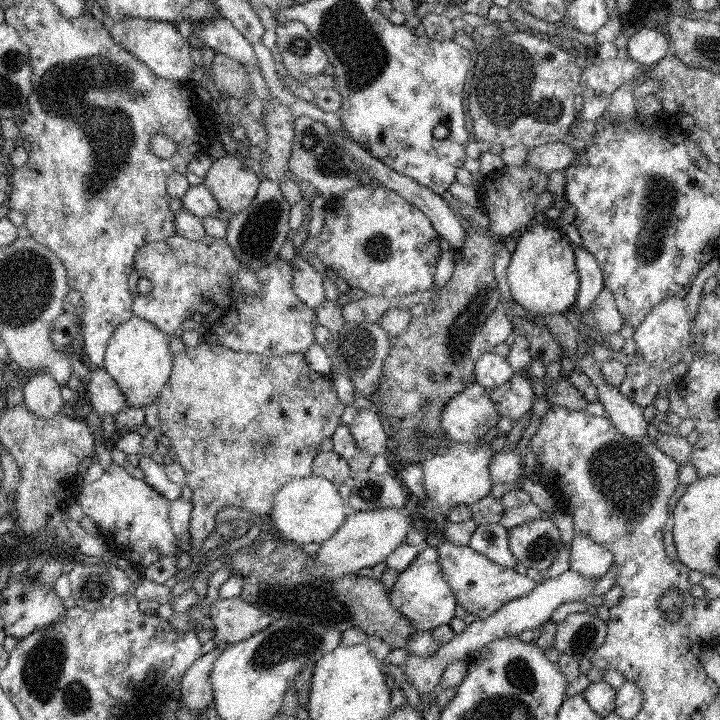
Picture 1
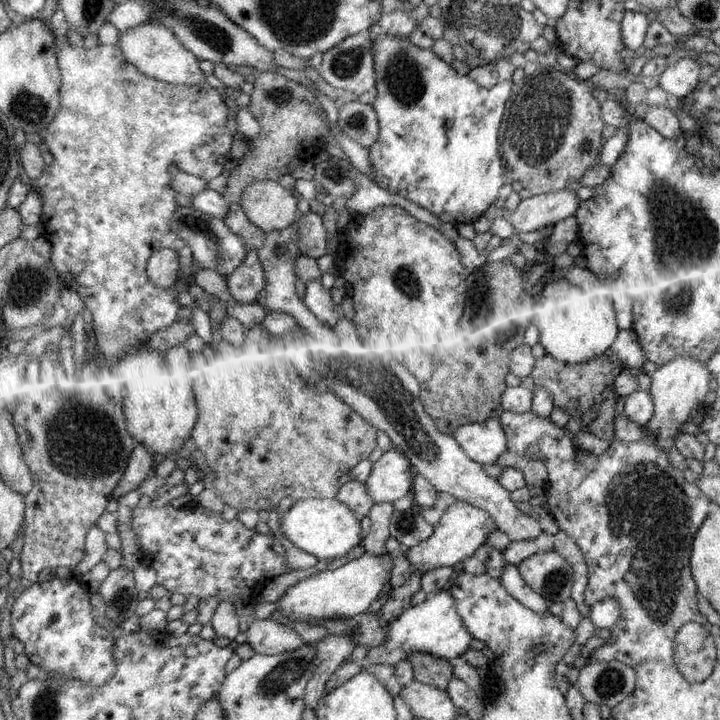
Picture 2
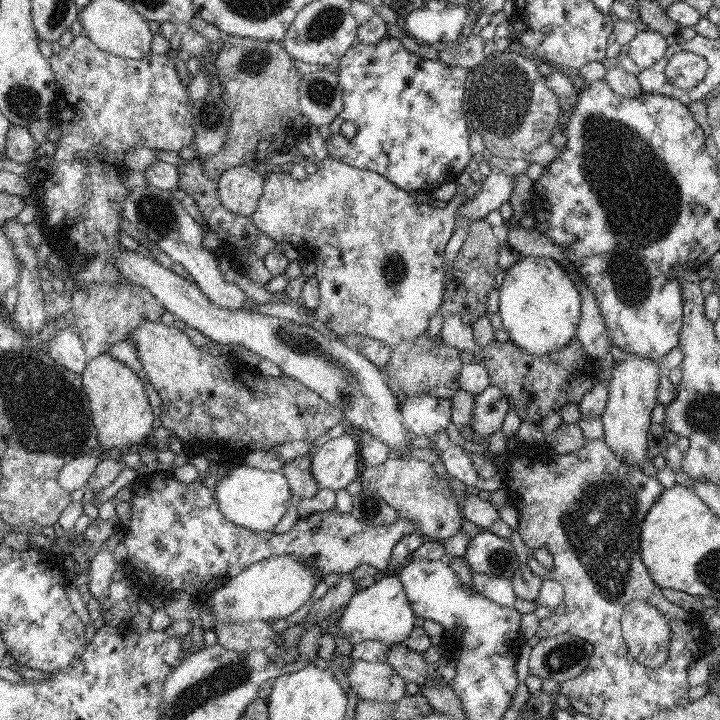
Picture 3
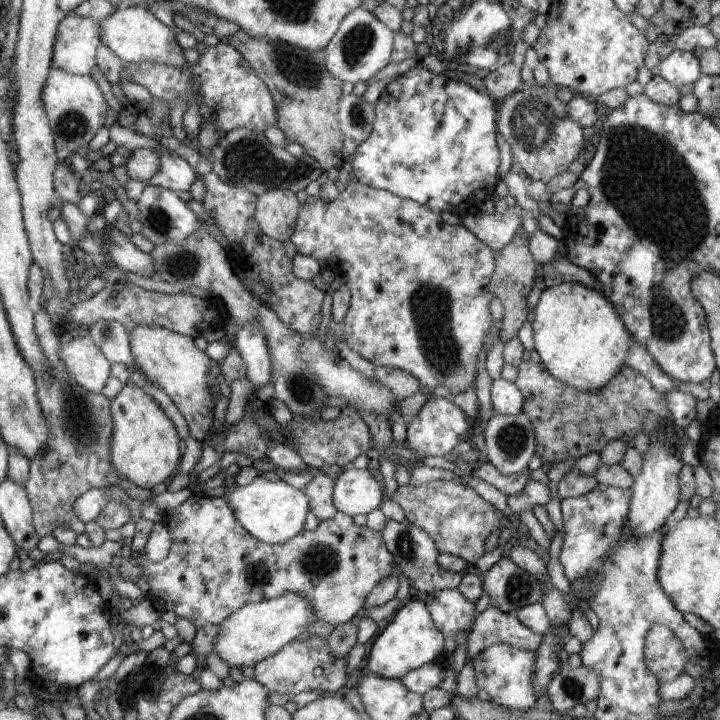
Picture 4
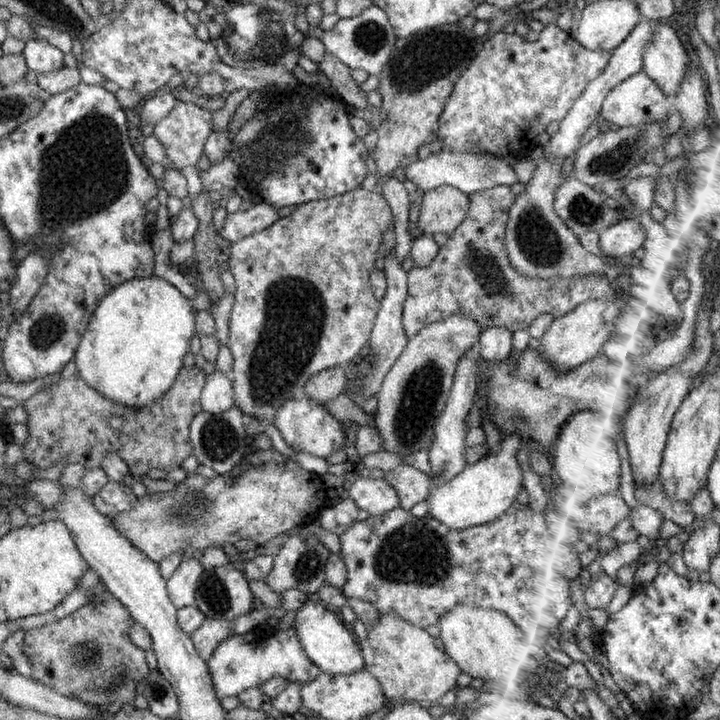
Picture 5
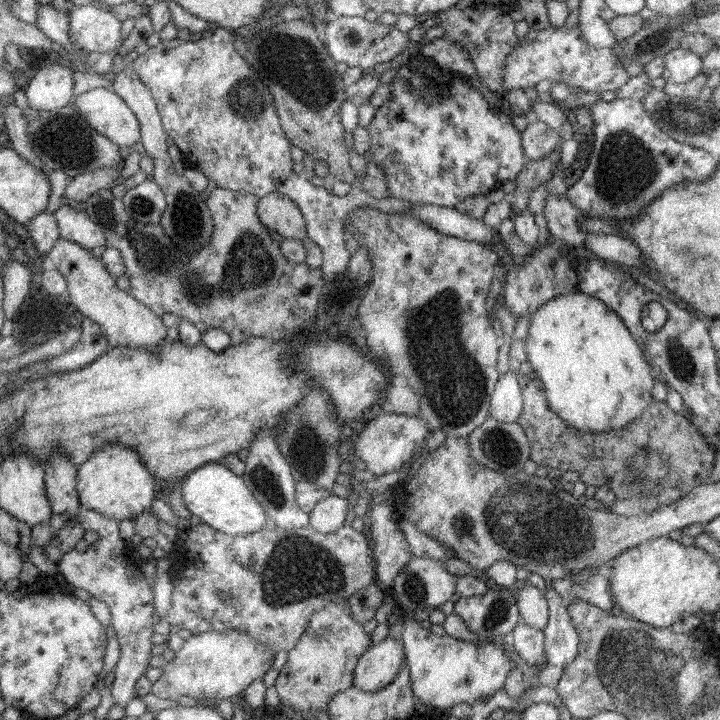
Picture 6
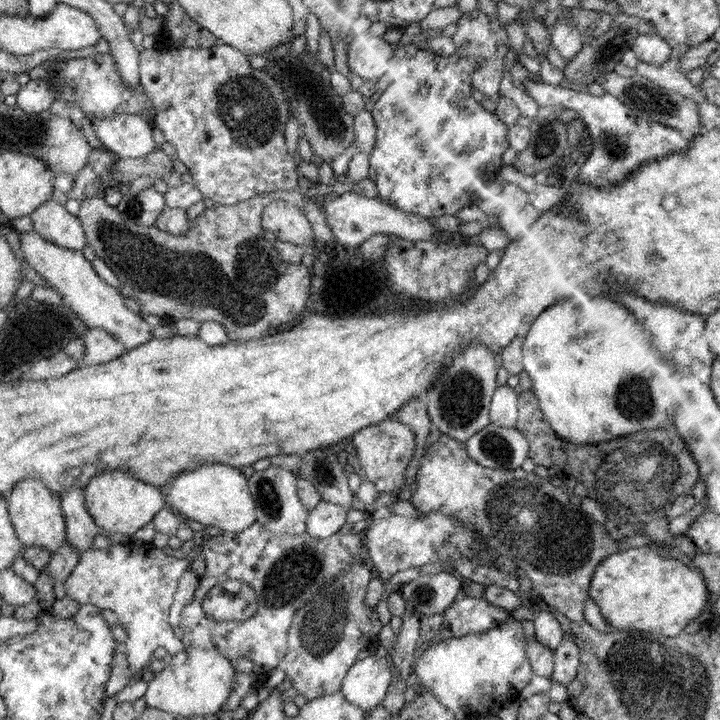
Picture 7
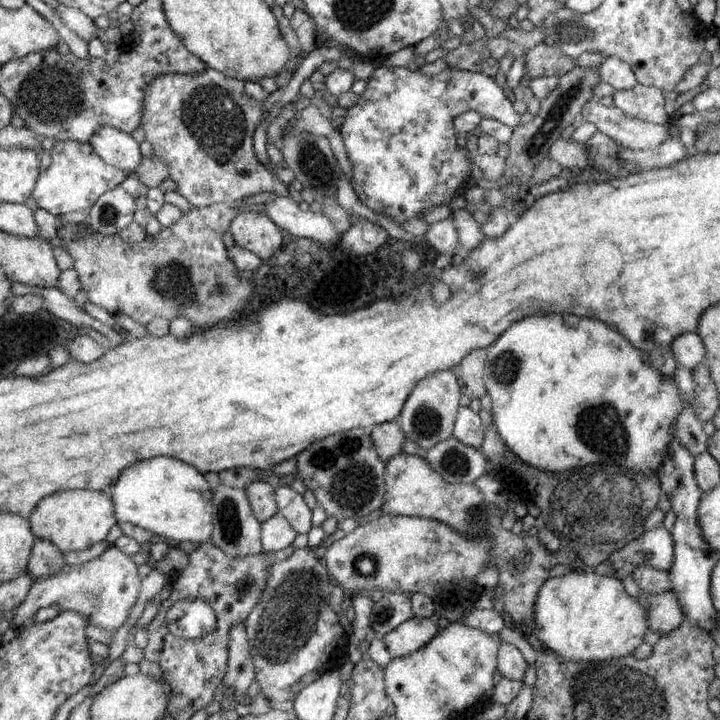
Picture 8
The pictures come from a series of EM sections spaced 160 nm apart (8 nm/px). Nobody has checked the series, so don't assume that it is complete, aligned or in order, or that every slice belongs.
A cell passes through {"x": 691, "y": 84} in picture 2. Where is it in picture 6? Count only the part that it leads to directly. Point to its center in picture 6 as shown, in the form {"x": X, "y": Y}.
{"x": 681, "y": 66}

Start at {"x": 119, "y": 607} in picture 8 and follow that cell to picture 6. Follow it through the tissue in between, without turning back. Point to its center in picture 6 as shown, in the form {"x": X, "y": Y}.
{"x": 105, "y": 572}

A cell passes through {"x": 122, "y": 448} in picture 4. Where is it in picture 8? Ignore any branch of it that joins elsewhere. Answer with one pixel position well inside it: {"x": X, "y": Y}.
{"x": 75, "y": 520}

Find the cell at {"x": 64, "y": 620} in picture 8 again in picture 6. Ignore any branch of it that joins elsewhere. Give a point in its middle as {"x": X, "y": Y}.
{"x": 46, "y": 646}

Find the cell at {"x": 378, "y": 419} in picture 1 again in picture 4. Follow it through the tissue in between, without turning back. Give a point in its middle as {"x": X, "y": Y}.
{"x": 357, "y": 493}

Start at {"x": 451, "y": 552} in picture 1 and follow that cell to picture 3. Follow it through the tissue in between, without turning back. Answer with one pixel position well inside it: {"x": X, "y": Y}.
{"x": 487, "y": 636}

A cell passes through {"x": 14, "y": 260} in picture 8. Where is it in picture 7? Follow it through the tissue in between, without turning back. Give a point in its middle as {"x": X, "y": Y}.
{"x": 100, "y": 306}

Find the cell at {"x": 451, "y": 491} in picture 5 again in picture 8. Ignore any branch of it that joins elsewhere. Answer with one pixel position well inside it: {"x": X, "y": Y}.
{"x": 171, "y": 499}

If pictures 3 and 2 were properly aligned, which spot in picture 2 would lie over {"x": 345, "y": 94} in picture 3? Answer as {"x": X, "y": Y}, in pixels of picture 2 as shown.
{"x": 383, "y": 122}

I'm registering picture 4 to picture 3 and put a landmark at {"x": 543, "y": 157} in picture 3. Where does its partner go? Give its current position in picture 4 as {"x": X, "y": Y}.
{"x": 578, "y": 178}

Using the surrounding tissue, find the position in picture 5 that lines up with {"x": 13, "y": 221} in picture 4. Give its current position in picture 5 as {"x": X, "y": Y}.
{"x": 701, "y": 225}

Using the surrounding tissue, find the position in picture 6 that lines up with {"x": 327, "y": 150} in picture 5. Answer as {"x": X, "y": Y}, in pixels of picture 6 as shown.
{"x": 398, "y": 152}

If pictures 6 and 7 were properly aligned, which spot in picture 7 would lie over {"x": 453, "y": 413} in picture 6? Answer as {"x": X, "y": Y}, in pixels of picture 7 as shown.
{"x": 456, "y": 415}

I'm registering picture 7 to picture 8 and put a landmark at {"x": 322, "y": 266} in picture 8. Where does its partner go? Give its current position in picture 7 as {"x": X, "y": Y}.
{"x": 353, "y": 255}

